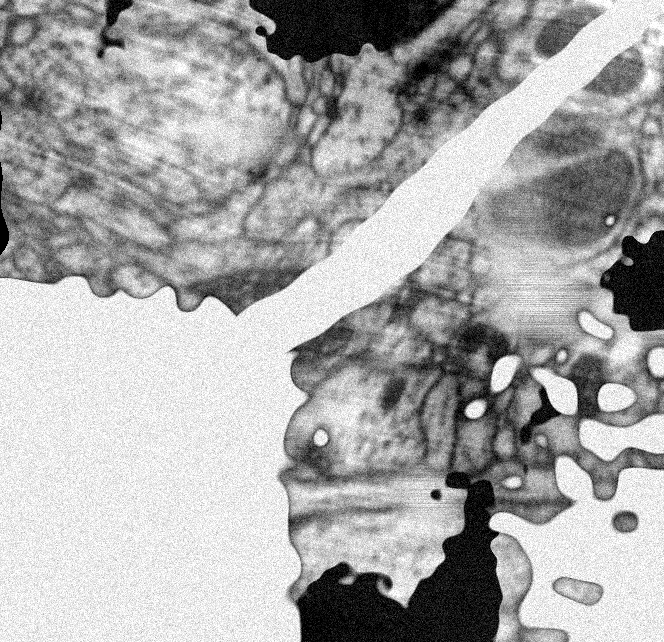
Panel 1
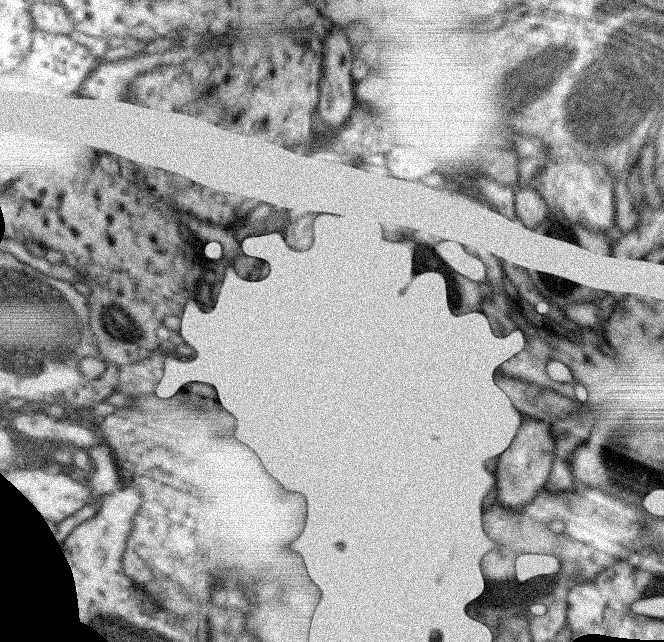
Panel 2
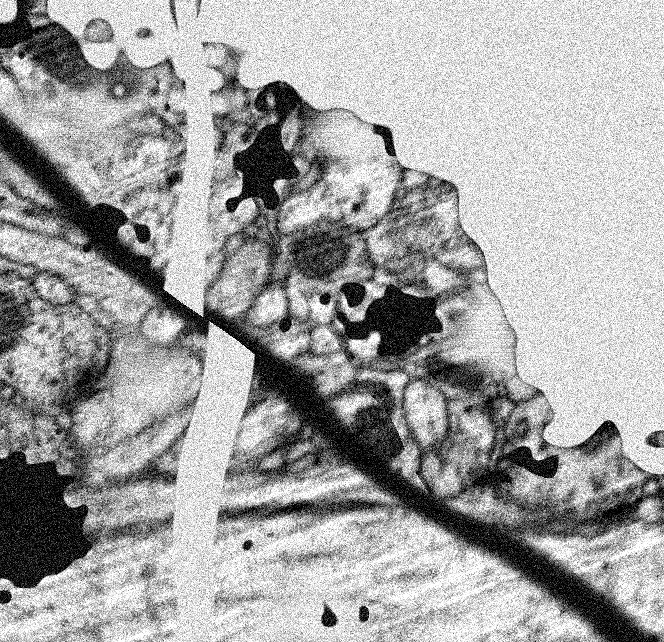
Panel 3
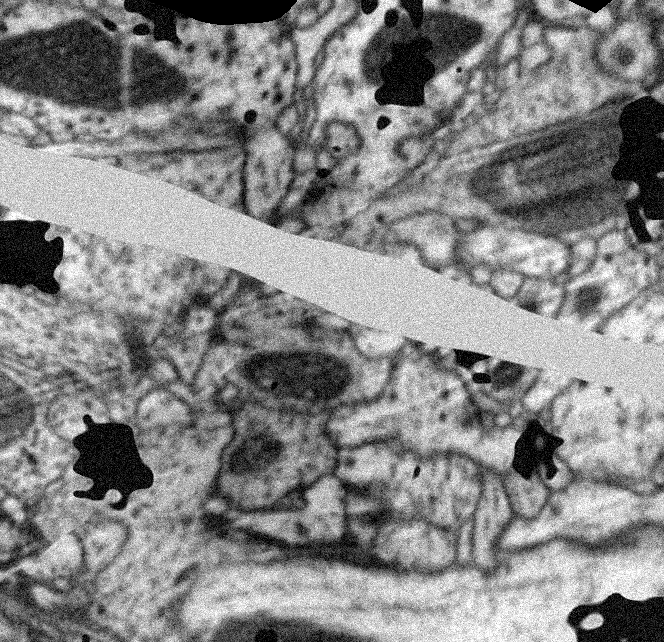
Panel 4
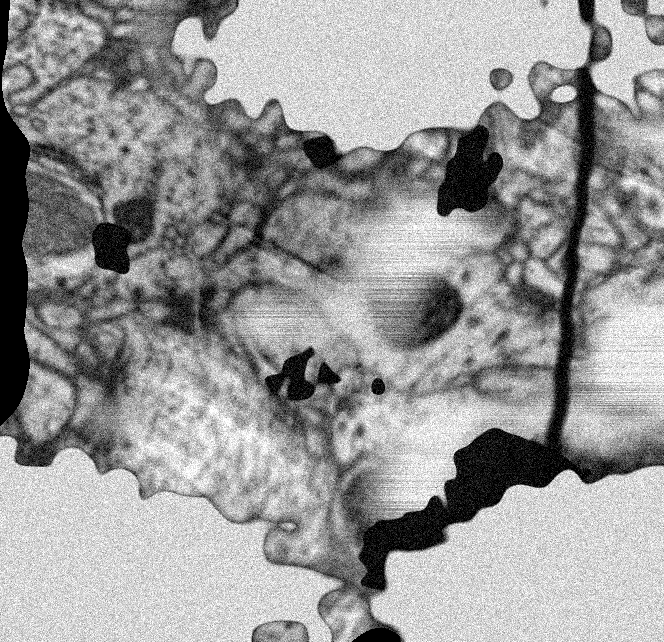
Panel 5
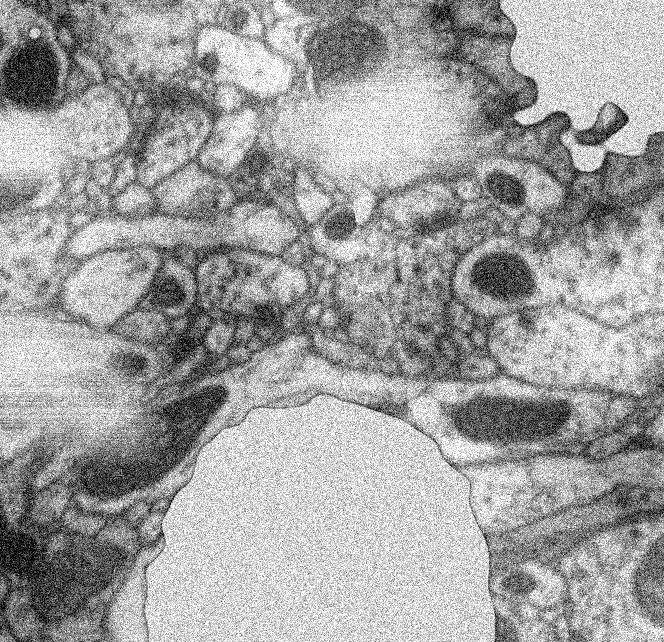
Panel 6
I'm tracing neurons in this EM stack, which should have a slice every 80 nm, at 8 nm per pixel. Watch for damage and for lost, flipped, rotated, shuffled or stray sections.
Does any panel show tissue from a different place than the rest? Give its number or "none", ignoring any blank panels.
6

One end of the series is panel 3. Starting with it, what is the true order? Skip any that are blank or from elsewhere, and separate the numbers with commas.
3, 1, 4, 2, 5

